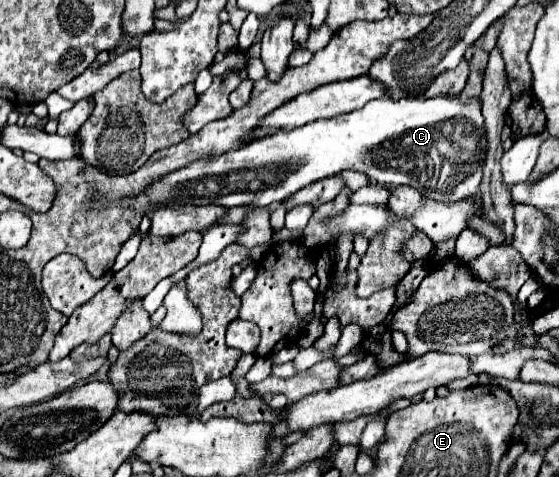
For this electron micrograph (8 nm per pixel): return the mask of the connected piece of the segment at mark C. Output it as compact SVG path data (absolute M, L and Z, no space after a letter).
M386 95L346 115L338 115L334 119L318 119L290 131L276 131L274 135L266 135L266 139L256 139L248 145L242 145L236 151L226 151L218 157L188 163L186 167L182 167L182 171L172 171L170 175L162 175L162 179L150 183L150 187L146 187L142 195L130 197L128 207L134 207L134 211L142 211L142 215L146 217L158 211L158 207L166 207L170 203L268 207L272 203L284 201L298 189L318 179L336 175L344 169L360 171L382 185L412 185L422 193L422 197L444 203L474 197L478 195L486 157L486 127L480 105L480 97L470 97L468 101L462 101L460 95L438 95L432 99L426 99L422 95L390 99L390 95Z

